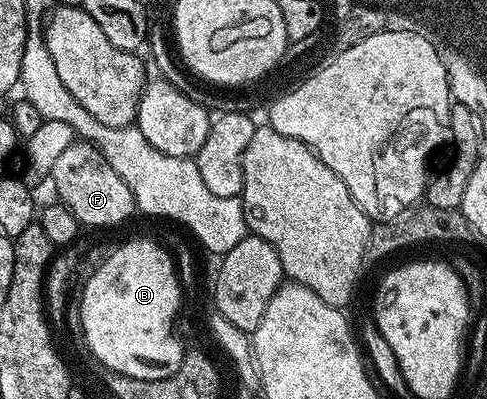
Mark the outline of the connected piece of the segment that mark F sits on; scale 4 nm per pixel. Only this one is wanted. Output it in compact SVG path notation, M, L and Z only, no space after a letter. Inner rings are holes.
M75 139L70 146L56 158L55 166L49 173L49 180L54 180L54 189L58 192L57 200L72 215L76 215L79 226L91 225L94 229L110 229L113 225L122 225L133 213L136 213L134 196L128 191L128 183L116 175L112 163L108 163L102 150L89 141Z

